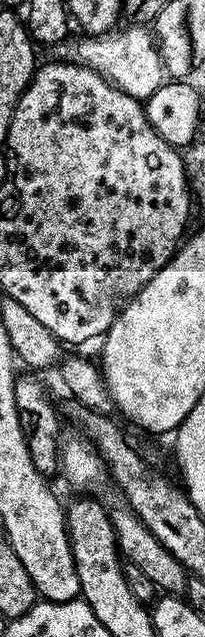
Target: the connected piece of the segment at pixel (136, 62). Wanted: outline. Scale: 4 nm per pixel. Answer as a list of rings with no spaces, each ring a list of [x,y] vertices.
[[[135,23],[121,28],[119,31],[103,35],[84,35],[81,41],[69,39],[61,44],[51,46],[53,58],[65,61],[75,61],[78,65],[90,67],[96,73],[101,73],[111,85],[117,85],[123,93],[130,95],[135,101],[147,102],[158,87],[166,83],[166,72],[160,48],[151,28]]]

